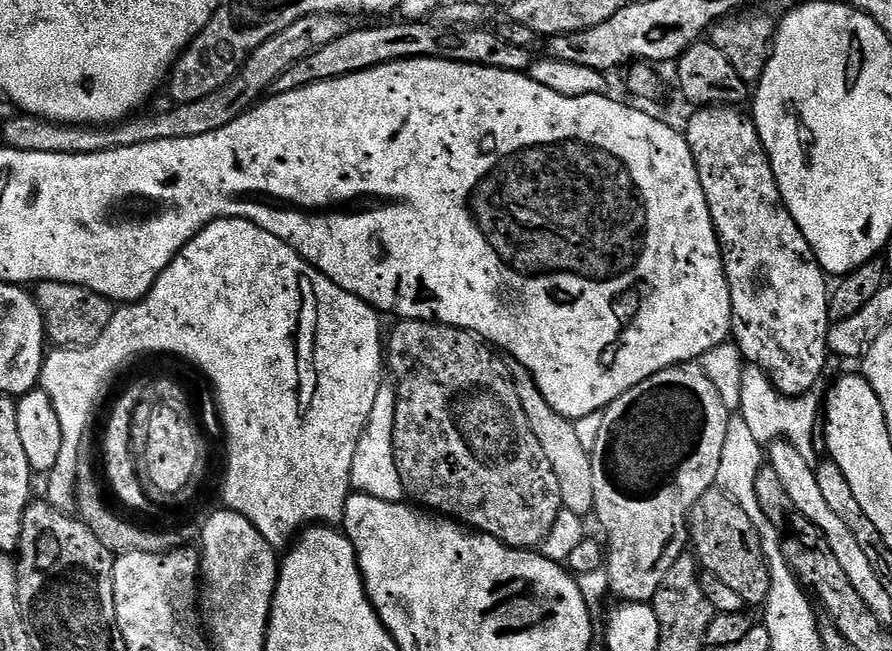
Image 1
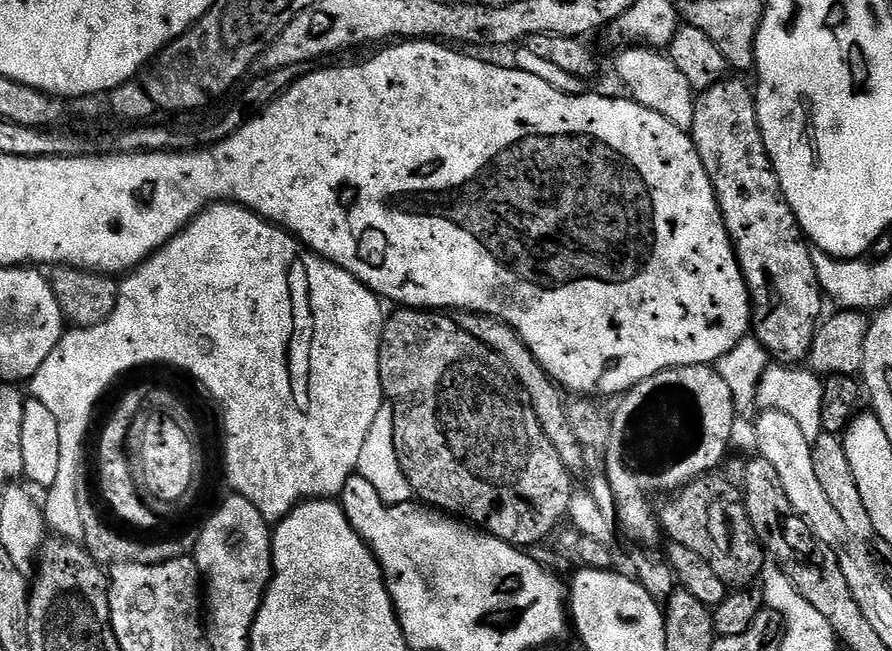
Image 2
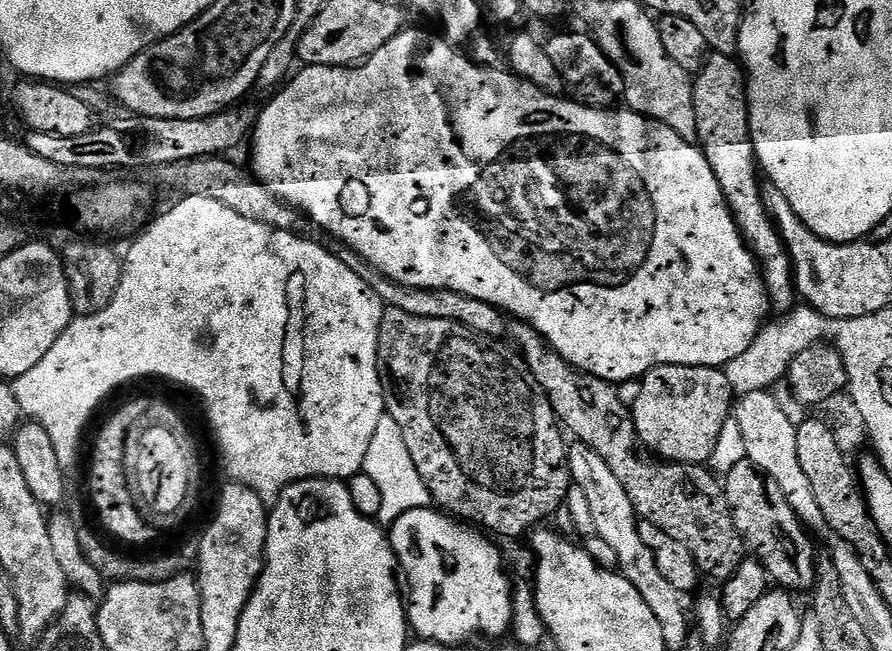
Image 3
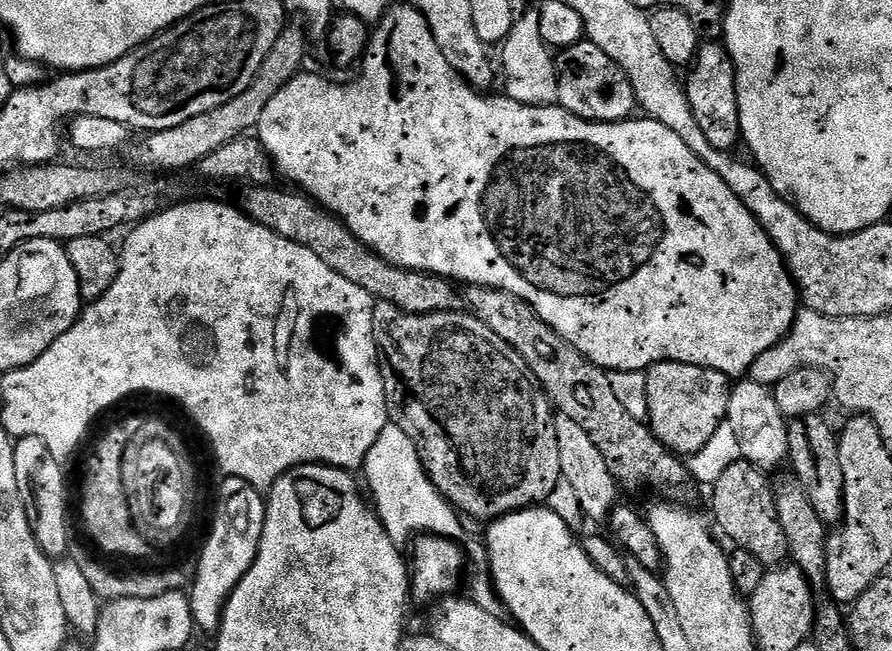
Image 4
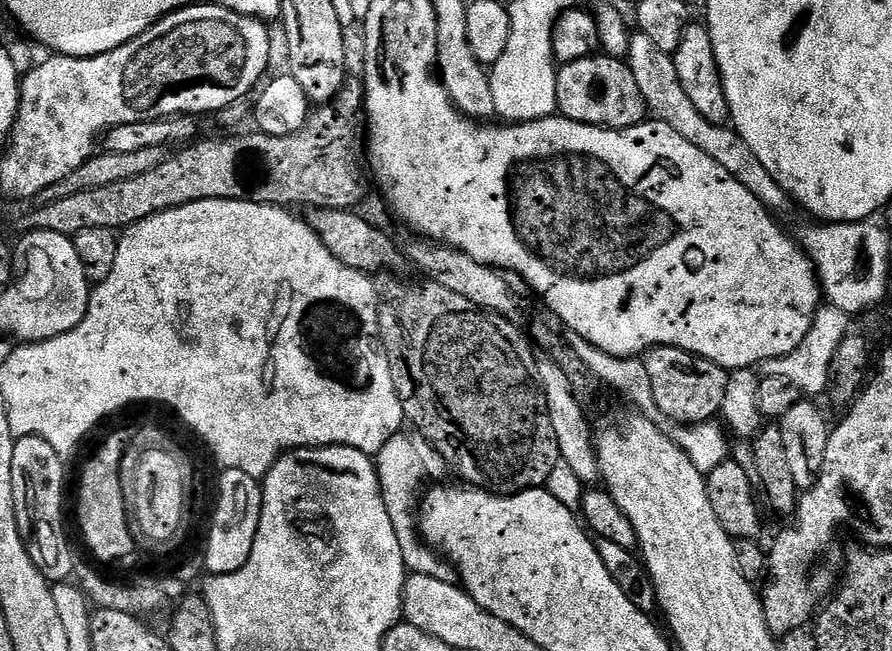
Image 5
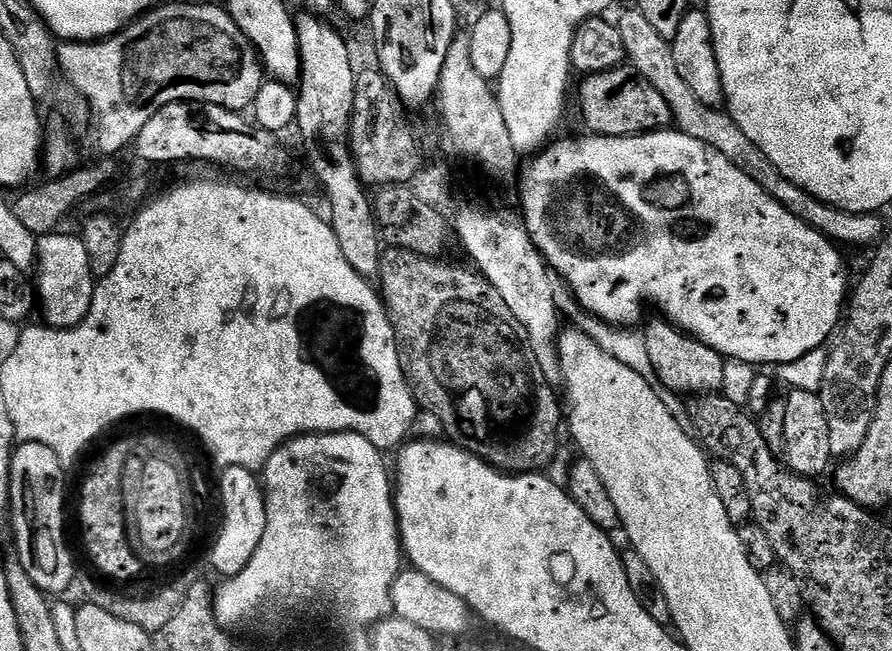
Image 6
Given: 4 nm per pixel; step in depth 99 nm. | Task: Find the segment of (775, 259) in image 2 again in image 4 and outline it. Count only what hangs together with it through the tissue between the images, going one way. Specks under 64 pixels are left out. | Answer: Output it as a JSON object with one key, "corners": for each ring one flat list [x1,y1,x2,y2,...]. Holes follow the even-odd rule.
{"corners":[[701,43,699,53,691,65,692,73,686,76,686,87,688,89,688,101,692,107,694,118,698,118,698,126,702,126,702,134,710,138,710,146,723,148,725,150,735,149,735,144,741,143,740,115,738,114,738,94,736,93,736,64,728,53,723,43,708,44]]}

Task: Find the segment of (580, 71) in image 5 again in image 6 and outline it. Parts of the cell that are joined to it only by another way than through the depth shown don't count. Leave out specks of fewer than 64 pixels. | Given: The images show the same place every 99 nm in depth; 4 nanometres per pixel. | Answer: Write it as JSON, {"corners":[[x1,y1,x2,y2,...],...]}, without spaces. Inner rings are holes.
{"corners":[[621,65,610,71,589,73,583,77,578,100,589,133,606,137,639,136,642,133,667,129,672,123,672,111,658,93,635,68]]}

